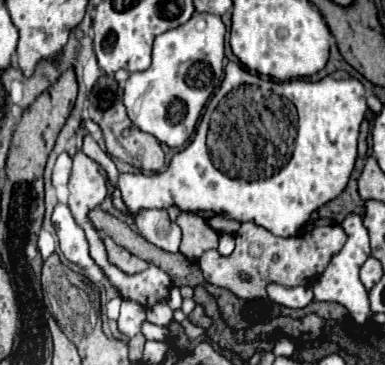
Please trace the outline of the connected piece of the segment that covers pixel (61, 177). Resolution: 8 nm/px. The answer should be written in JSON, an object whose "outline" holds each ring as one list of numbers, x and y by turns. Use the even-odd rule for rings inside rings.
{"outline":[[64,152,64,154,60,154,60,158,56,160,56,166,54,166,54,172,52,172,52,182,54,182,56,190,58,190,60,202,66,202,62,196,66,196,66,186,68,186,70,170,72,170,72,158]]}

